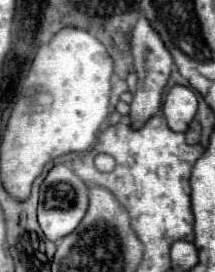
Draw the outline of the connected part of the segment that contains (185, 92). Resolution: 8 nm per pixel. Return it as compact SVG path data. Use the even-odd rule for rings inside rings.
M181 84L169 88L163 102L163 114L173 132L185 132L189 122L195 118L197 110L199 110L199 100L191 88Z

